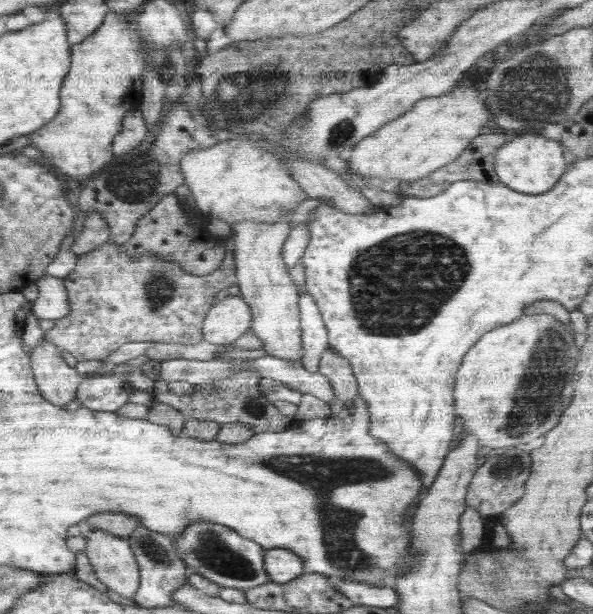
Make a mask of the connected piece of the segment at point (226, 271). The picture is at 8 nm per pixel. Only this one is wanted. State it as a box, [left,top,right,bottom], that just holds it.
[45,240,237,362]

